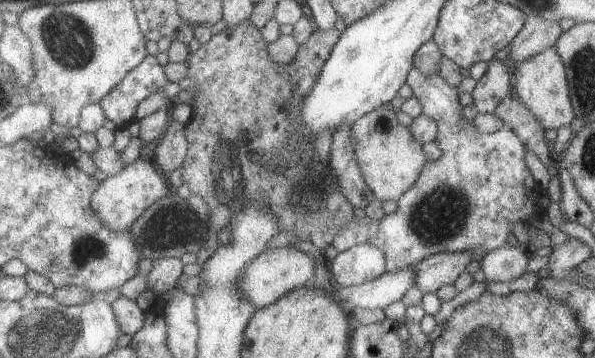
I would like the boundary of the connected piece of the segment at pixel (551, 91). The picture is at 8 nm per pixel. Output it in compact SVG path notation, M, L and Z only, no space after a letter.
M548 47L548 49L524 59L524 61L518 61L511 68L511 74L512 92L524 103L524 107L540 121L544 130L558 130L561 126L569 126L574 117L574 111L572 103L570 103L562 59L554 47Z

